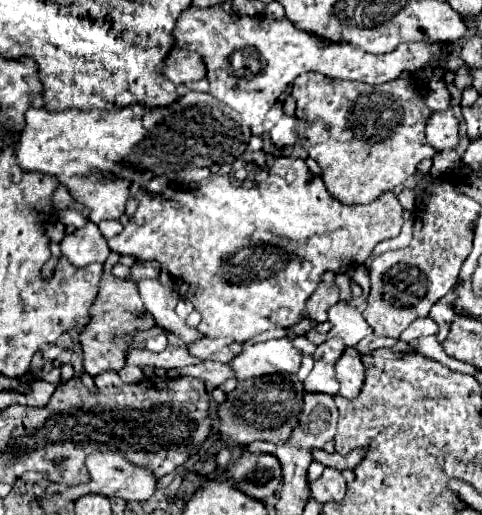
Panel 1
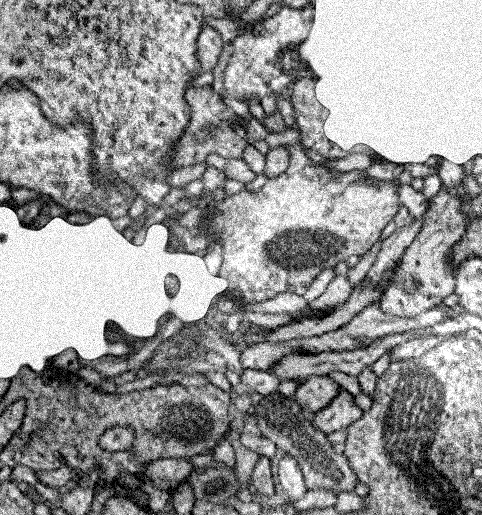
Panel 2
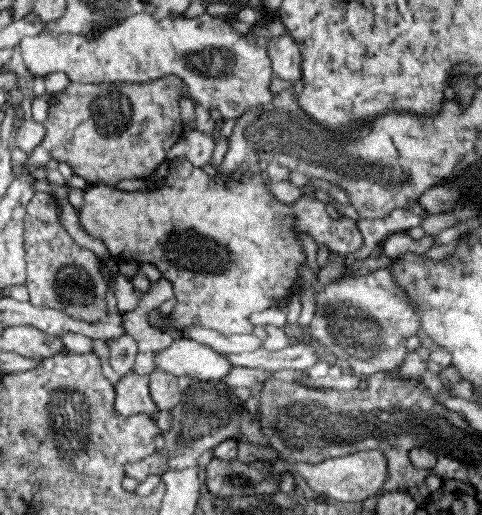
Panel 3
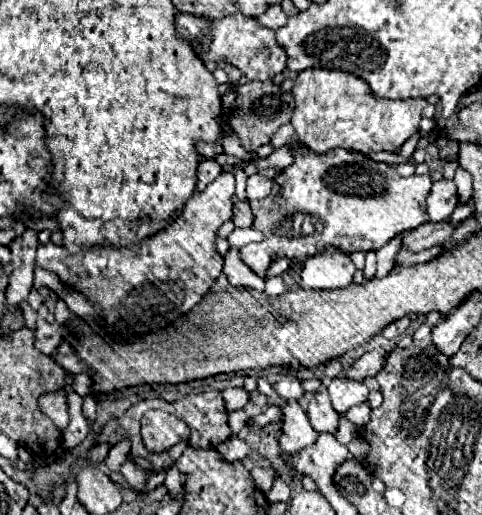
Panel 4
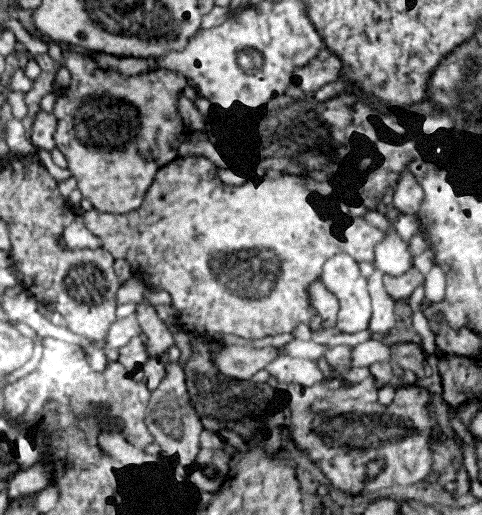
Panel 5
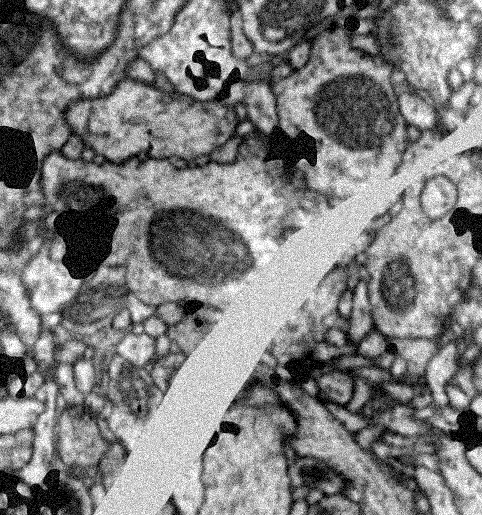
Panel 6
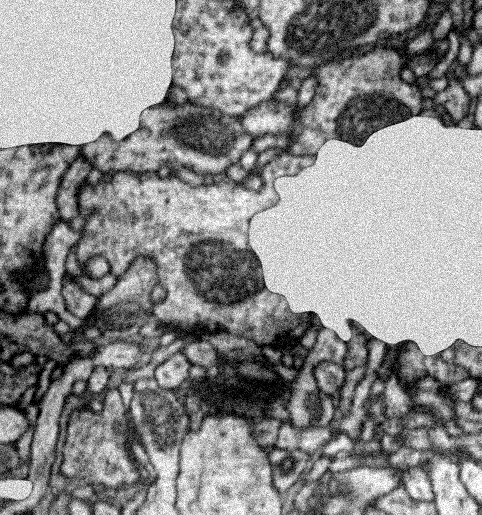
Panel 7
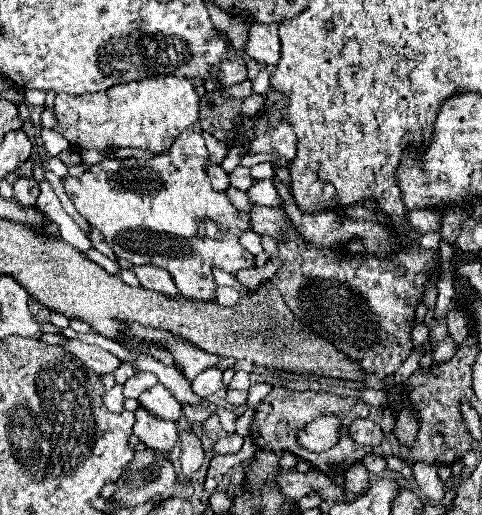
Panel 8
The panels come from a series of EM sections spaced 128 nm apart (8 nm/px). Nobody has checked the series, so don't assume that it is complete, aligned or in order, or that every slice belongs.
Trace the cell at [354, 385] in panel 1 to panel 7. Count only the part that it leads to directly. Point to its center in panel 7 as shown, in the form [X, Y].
[357, 345]

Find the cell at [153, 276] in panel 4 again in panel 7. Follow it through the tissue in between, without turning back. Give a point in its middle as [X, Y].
[98, 381]

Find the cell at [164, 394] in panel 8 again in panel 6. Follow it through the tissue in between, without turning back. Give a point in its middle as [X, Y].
[338, 384]

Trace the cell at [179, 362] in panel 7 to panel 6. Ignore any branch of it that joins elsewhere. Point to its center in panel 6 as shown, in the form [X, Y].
[138, 349]

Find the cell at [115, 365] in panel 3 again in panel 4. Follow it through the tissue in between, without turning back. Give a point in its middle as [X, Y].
[360, 416]

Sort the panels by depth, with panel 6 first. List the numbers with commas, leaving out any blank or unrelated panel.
6, 7, 5, 1, 3, 2, 8, 4

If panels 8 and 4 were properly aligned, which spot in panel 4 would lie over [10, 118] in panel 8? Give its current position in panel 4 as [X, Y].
[471, 118]

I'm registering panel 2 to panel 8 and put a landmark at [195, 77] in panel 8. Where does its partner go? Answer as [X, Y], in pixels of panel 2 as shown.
[286, 77]

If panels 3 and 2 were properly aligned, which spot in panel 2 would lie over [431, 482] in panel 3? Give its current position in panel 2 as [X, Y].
[50, 482]

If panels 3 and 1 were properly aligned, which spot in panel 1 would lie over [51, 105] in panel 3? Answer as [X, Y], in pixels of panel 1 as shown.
[430, 105]

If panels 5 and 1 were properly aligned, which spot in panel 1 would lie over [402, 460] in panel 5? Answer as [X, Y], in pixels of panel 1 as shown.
[79, 460]

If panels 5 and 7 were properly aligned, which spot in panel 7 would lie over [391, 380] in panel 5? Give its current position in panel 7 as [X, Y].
[90, 380]

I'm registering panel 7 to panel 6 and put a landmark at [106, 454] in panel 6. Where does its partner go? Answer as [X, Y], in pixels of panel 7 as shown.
[120, 468]

